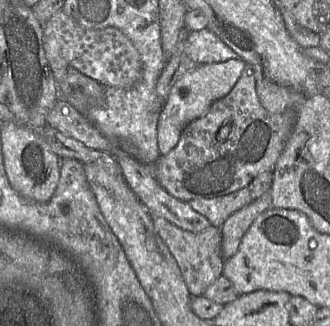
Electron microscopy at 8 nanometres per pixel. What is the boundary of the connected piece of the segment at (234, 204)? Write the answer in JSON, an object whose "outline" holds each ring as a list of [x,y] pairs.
{"outline":[[[246,186],[227,195],[195,198],[188,203],[192,209],[206,217],[211,226],[220,228],[232,214],[253,201],[250,187]]]}

